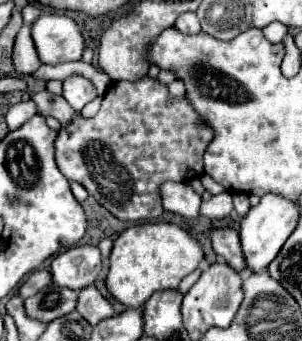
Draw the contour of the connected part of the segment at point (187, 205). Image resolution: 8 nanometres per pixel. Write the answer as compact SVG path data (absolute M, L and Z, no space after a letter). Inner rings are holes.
M162 183L160 189L160 199L162 207L170 213L180 213L188 219L196 219L200 216L200 206L202 198L188 183Z

